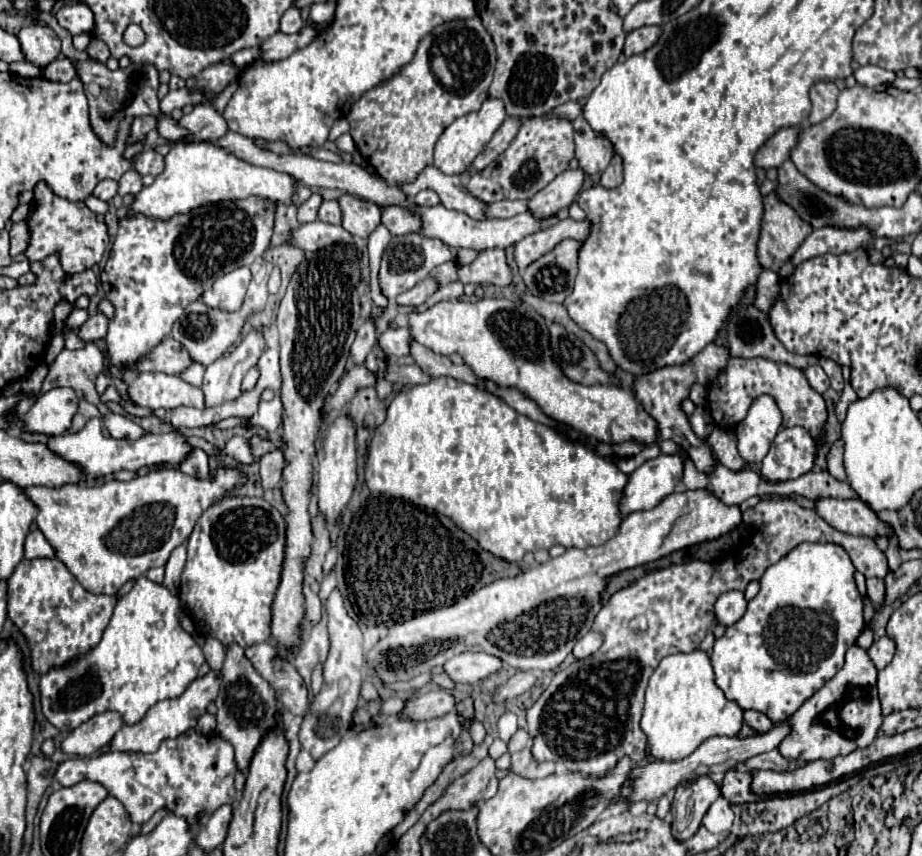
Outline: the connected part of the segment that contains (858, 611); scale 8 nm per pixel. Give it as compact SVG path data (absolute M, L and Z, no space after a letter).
M799 543L783 559L779 559L775 565L767 567L767 571L761 577L761 589L749 601L745 615L737 623L727 627L725 635L721 639L717 639L715 647L713 647L711 665L713 665L713 671L715 671L715 683L723 689L725 697L735 701L743 711L755 709L755 711L765 713L773 723L779 723L779 721L789 719L789 713L793 713L793 709L797 709L797 705L801 705L801 701L807 701L817 689L821 689L821 685L825 685L825 681L829 681L841 669L847 649L855 643L855 639L859 637L859 633L865 627L865 621L863 621L863 599L861 599L861 595L857 591L853 575L855 575L855 567L853 567L847 551L841 545L835 545L835 543Z

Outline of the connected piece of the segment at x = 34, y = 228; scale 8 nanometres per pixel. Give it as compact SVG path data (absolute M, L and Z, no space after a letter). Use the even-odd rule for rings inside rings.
M39 181L33 189L33 203L27 227L29 227L29 245L25 249L27 259L41 261L57 253L63 271L69 275L81 273L97 265L109 245L107 225L103 221L97 221L95 213L83 201L73 203L63 197L57 197L45 181Z

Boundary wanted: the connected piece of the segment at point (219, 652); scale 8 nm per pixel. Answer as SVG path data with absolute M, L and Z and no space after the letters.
M207 637L205 645L203 645L203 653L207 663L211 665L211 669L221 669L223 659L225 659L225 645L221 641L217 641L215 637Z

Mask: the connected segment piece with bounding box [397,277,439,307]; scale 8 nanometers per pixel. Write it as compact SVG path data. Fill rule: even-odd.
M427 277L427 279L423 279L423 281L419 281L413 289L403 291L403 293L397 297L397 303L399 303L399 305L419 307L419 305L423 305L437 289L439 289L439 283L437 283L433 277Z

